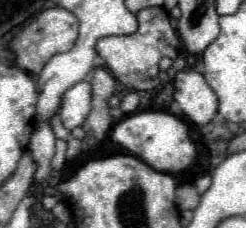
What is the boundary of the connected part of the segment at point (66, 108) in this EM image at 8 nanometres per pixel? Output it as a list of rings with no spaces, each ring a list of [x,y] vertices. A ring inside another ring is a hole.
[[[78,82],[64,92],[58,114],[62,118],[64,128],[74,130],[76,126],[82,126],[88,112],[90,112],[90,84]]]

